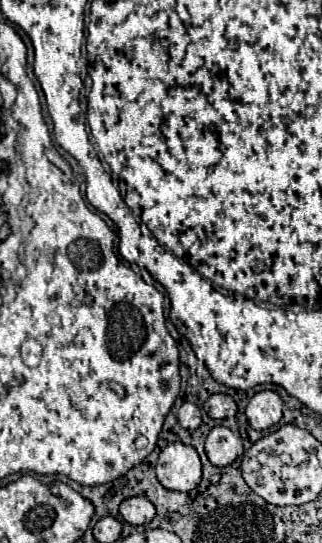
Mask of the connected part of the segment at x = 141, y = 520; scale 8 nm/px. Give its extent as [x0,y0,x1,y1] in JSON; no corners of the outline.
[120,497,156,525]

